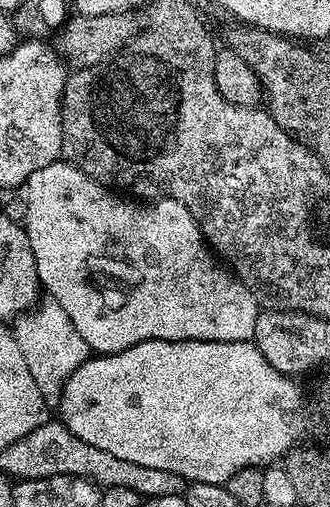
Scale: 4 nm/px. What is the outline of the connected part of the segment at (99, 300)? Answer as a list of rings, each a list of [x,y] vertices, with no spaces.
[[[58,160],[46,168],[34,172],[34,176],[30,176],[26,183],[27,190],[28,203],[24,206],[22,225],[28,234],[30,248],[34,248],[34,264],[38,268],[40,285],[46,291],[47,297],[53,298],[62,308],[62,312],[66,312],[66,316],[70,316],[70,324],[74,324],[74,328],[78,328],[78,336],[82,336],[82,340],[86,340],[89,351],[100,356],[117,354],[146,340],[170,340],[171,342],[185,342],[186,340],[202,340],[203,342],[252,341],[254,324],[258,320],[262,307],[256,303],[256,297],[252,295],[250,288],[246,288],[246,284],[242,284],[227,265],[218,261],[217,255],[204,241],[204,233],[200,231],[200,225],[178,200],[159,197],[147,204],[140,200],[129,200],[102,185],[101,182],[95,182],[90,174],[84,174],[72,163],[63,160]]]

